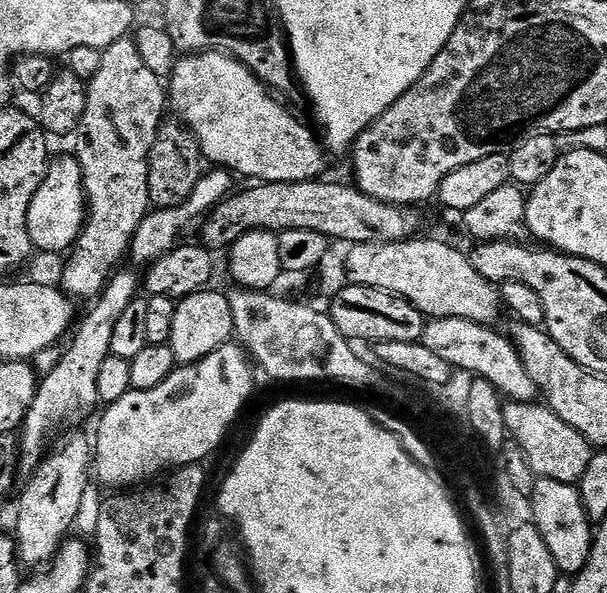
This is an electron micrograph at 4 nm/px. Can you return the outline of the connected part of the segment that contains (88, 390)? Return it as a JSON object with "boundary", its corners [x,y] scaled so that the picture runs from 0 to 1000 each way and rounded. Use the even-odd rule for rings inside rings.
{"boundary":[[[193,454],[180,467],[170,489],[150,511],[150,516],[153,514],[152,524],[133,543],[130,538],[129,548],[117,565],[117,570],[120,568],[119,578],[114,580],[112,592],[100,600],[99,612],[74,637],[71,632],[64,639],[56,675],[49,681],[30,727],[33,740],[31,798],[35,801],[51,801],[53,794],[66,786],[76,769],[76,754],[81,750],[82,740],[94,727],[105,722],[97,722],[97,718],[105,718],[110,712],[119,712],[124,705],[148,696],[157,685],[166,683],[158,653],[161,621],[168,614],[168,607],[175,607],[178,599],[185,595],[185,562],[188,560],[188,546],[194,546],[194,533],[201,533],[201,526],[226,501],[226,464],[222,469],[214,457],[204,454]]]}

